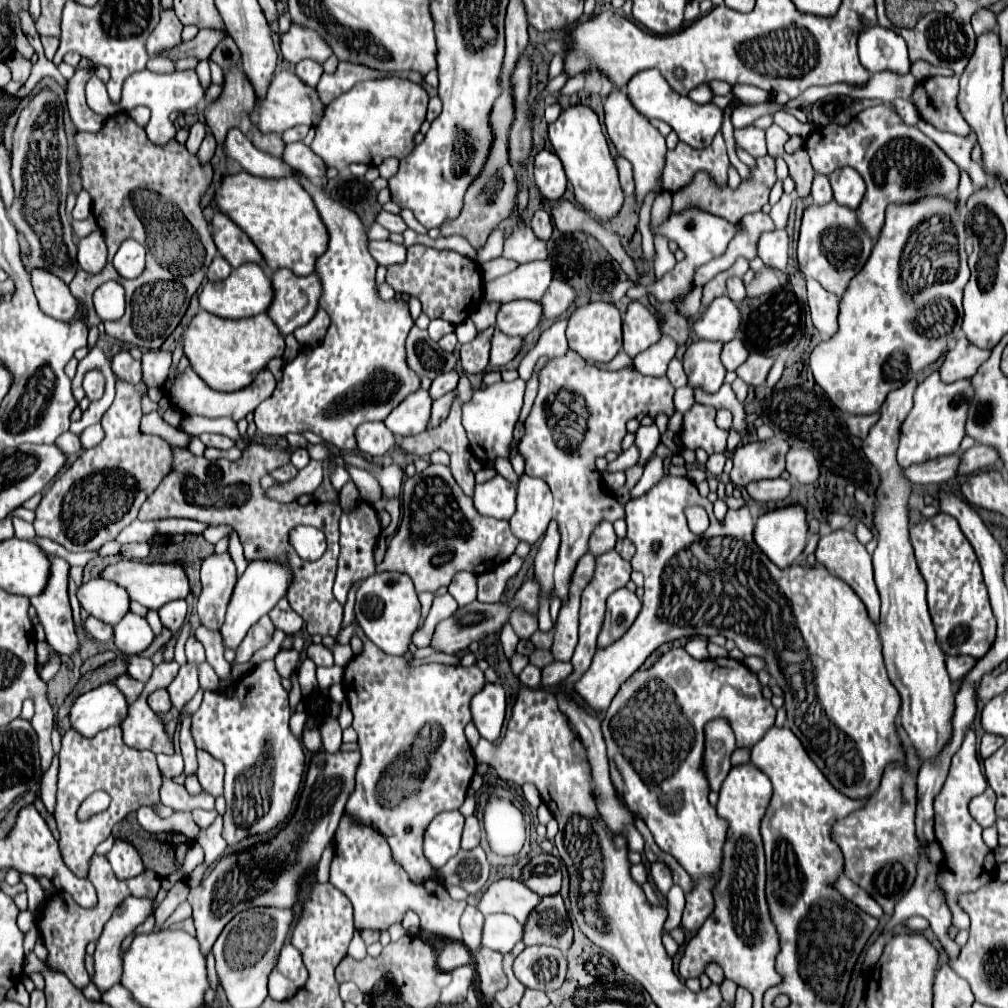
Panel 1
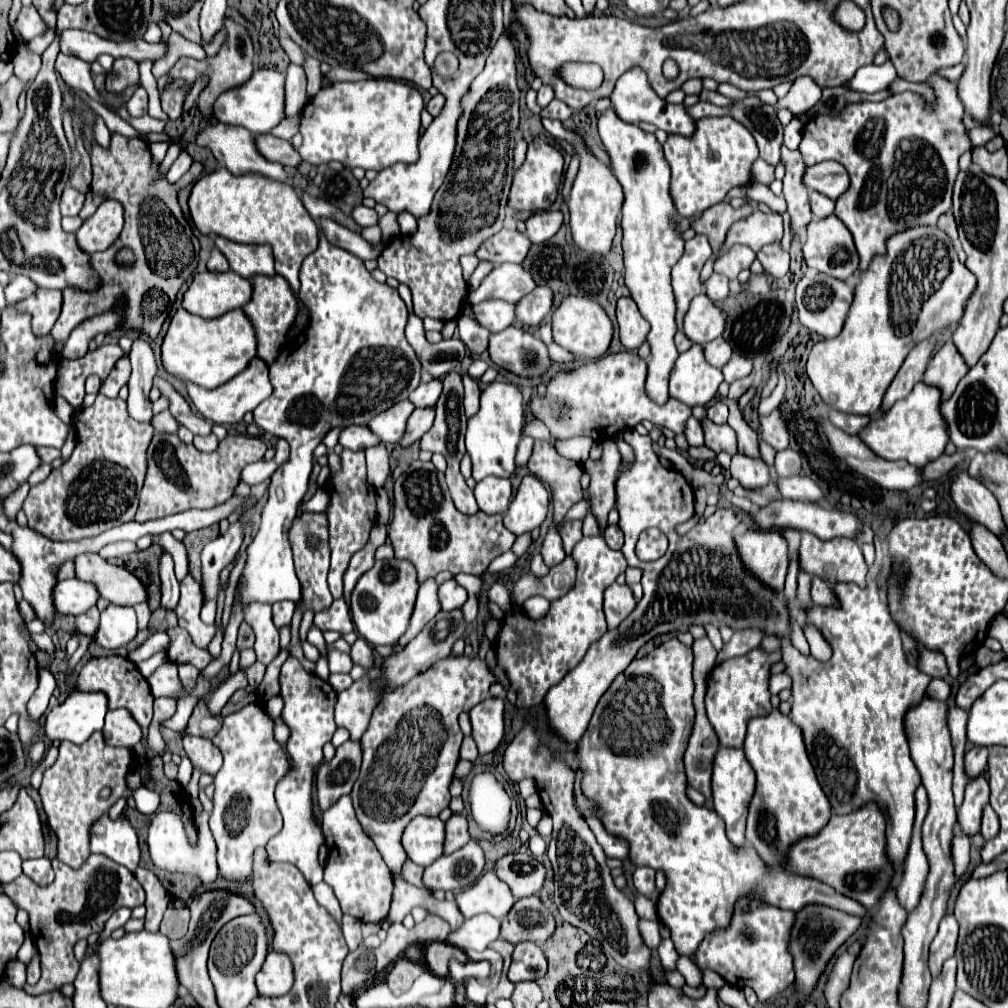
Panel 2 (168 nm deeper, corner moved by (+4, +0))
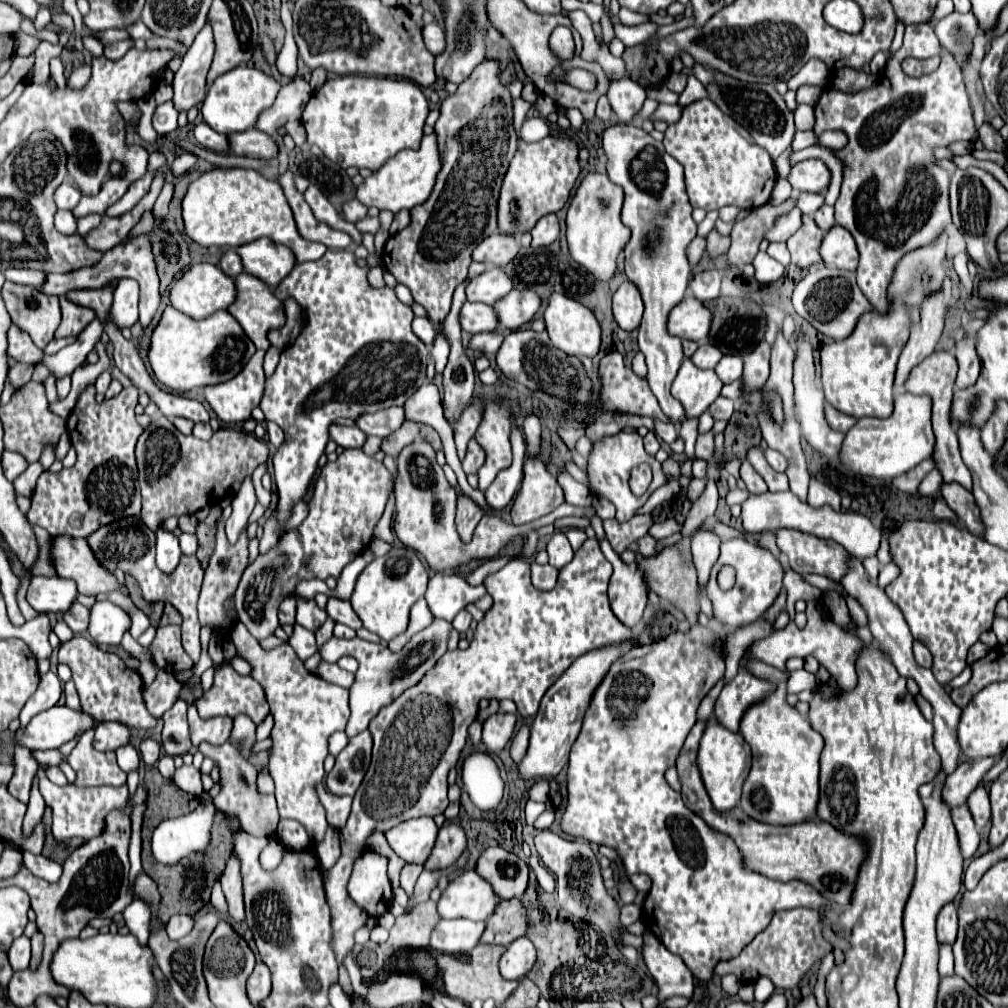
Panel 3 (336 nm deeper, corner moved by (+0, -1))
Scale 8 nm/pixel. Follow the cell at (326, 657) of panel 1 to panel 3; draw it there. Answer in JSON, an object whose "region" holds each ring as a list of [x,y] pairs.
{"region":[[[314,599],[312,601],[298,601],[298,613],[296,613],[296,623],[300,623],[302,627],[310,629],[312,633],[316,633],[318,627],[322,627],[322,621],[326,621],[326,611],[318,609]]]}

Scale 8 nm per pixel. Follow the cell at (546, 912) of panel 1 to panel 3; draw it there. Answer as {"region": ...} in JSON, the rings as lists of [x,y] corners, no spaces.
{"region":[[[520,899],[500,901],[492,917],[486,921],[482,943],[510,945],[518,937],[524,937],[526,931],[528,931],[528,917],[522,901]]]}

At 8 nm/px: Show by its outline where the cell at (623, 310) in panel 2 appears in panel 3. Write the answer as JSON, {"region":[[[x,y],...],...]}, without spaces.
{"region":[[[622,283],[618,291],[614,293],[614,319],[624,331],[638,329],[642,321],[642,299],[638,295],[638,289],[634,289],[632,283]]]}

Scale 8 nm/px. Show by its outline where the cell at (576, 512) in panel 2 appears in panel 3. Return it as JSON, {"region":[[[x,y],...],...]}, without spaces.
{"region":[[[426,383],[422,385],[406,403],[406,419],[410,421],[418,421],[418,423],[426,423],[430,427],[434,427],[438,431],[438,435],[442,437],[444,443],[444,453],[446,453],[446,463],[452,467],[457,476],[457,481],[462,491],[472,497],[472,500],[486,513],[495,512],[493,508],[486,502],[483,492],[479,489],[472,488],[466,478],[466,474],[462,469],[462,464],[458,455],[456,455],[456,445],[452,439],[452,429],[448,425],[448,421],[442,415],[442,401],[440,401],[440,391],[434,383]]]}

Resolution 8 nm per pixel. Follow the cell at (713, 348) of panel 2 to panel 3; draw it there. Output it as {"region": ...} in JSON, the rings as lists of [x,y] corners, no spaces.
{"region":[[[702,343],[698,351],[692,355],[694,365],[700,369],[714,369],[720,359],[722,359],[722,351],[710,343]]]}

